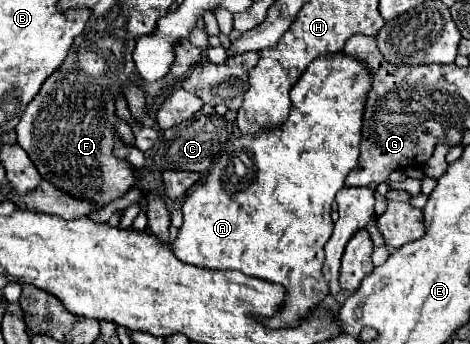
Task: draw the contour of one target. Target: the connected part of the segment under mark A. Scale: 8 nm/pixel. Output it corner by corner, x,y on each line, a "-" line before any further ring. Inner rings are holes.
342,52
316,58
300,76
300,116
288,118
284,130
262,128
254,136
240,134
228,152
224,152
208,172
202,186
186,196
182,214
184,224
178,240
172,244
176,258
186,264
210,270
240,270
242,274
282,284
286,288
286,308
268,318
270,328
296,326
314,306
329,294
320,268
324,262
324,244
332,235
330,206
346,176
358,166
358,144
362,142
362,112
366,92
374,76
362,60
342,56

